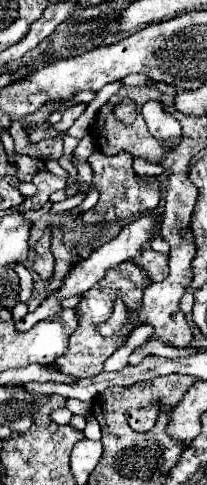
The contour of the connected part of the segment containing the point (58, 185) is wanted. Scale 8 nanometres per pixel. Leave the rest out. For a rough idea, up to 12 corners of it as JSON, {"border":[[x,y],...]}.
{"border":[[47,172],[33,178],[37,194],[25,202],[25,210],[39,210],[49,196],[67,182]]}

